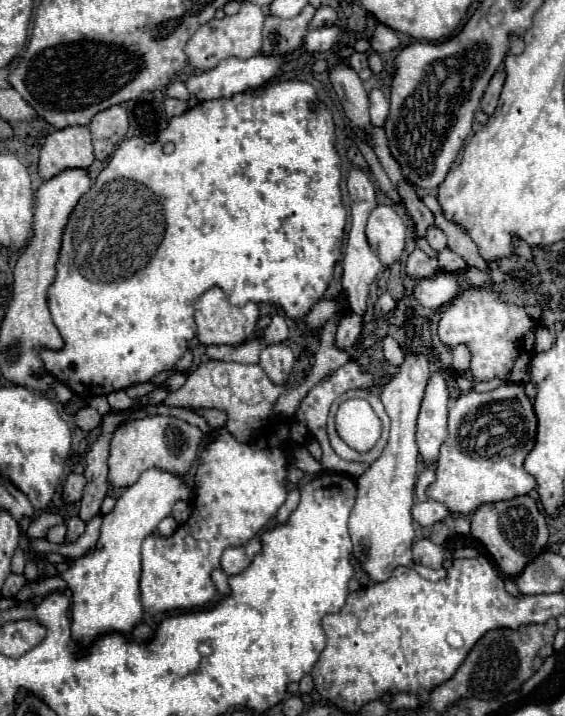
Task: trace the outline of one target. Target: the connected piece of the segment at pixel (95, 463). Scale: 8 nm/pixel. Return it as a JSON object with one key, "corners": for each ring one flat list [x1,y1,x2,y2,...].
{"corners":[[133,409,129,411,121,411,117,415,105,415,103,417,103,427,101,427,101,435,99,439,93,443,91,451,87,453,87,469,85,469,85,477,87,477,87,487,83,493,83,499,79,503,79,519,89,523,101,509,103,497,107,493,107,457,109,457,109,441,113,431,117,429,117,425,129,417]]}

